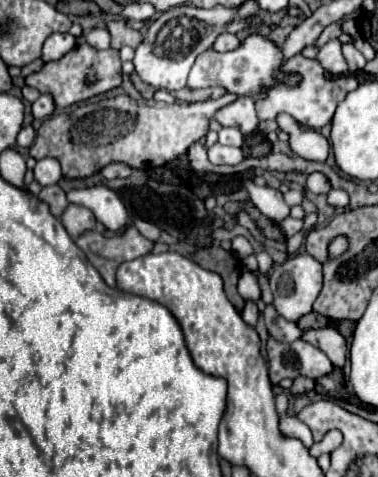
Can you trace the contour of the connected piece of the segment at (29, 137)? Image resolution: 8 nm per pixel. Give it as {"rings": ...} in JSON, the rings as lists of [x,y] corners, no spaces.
{"rings":[[[23,126],[23,130],[19,132],[17,136],[17,146],[21,148],[29,148],[33,144],[33,138],[35,138],[35,130],[33,126]]]}

